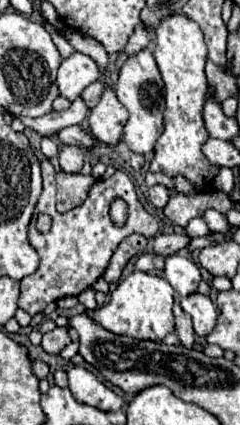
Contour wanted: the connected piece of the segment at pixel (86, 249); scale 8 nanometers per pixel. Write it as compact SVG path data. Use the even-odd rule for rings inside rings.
M48 159L42 161L42 179L44 179L44 191L38 199L36 213L50 215L52 229L46 235L42 235L34 225L30 225L28 239L40 255L40 267L36 273L20 281L20 301L18 301L18 307L28 311L30 315L44 311L48 303L60 297L78 295L84 289L88 289L98 277L102 277L102 273L110 263L112 253L128 235L140 233L146 239L150 239L160 229L158 221L138 201L134 185L124 171L116 171L110 179L96 181L96 185L90 189L88 199L80 207L66 213L58 213L54 207L56 205L56 171ZM114 197L122 197L128 203L128 221L124 227L116 227L110 219L108 209Z

